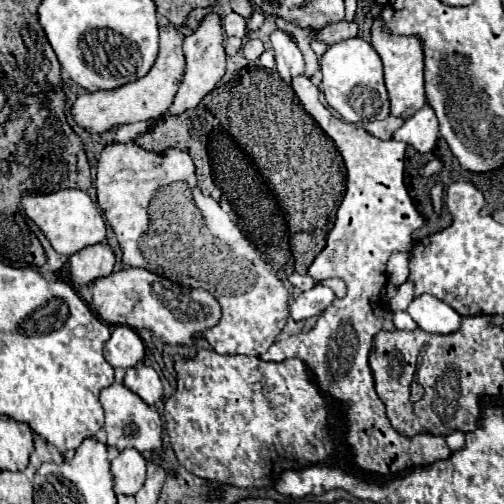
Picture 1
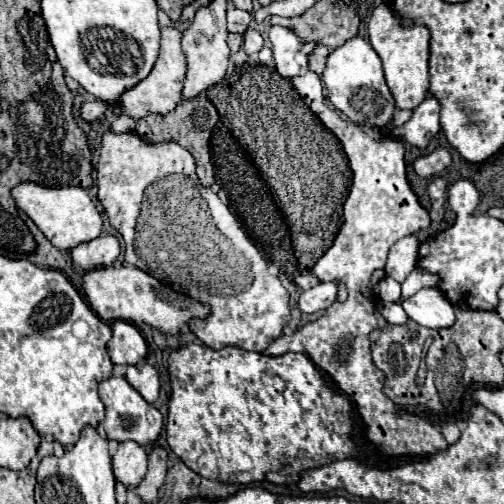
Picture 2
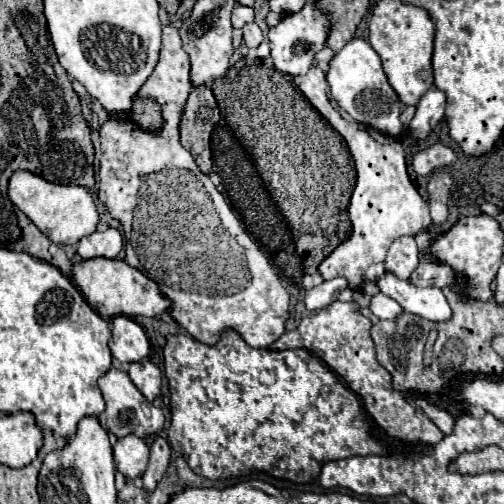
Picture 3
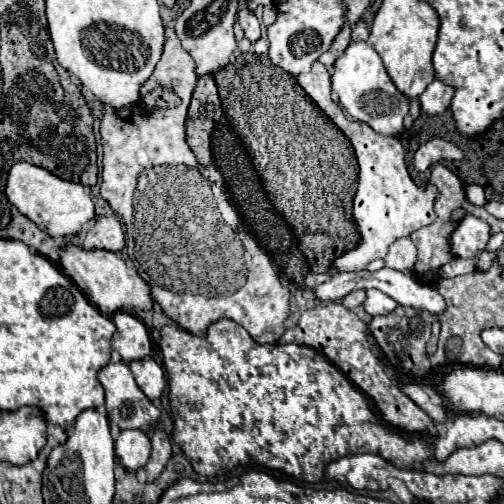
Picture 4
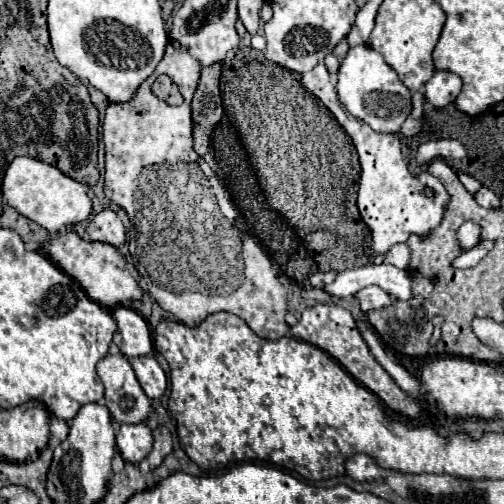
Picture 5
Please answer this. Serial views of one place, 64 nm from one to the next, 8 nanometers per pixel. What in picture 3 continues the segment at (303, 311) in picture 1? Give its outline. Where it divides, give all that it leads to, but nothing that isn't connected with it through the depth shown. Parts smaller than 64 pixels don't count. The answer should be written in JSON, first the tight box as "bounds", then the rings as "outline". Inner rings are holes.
{"bounds":[304,278,346,312],"outline":[[[336,278],[336,280],[322,282],[320,286],[314,286],[312,290],[306,292],[306,296],[304,296],[304,306],[306,306],[310,312],[322,310],[322,308],[326,308],[328,304],[332,304],[344,288],[346,288],[346,280],[344,280],[344,278]]]}

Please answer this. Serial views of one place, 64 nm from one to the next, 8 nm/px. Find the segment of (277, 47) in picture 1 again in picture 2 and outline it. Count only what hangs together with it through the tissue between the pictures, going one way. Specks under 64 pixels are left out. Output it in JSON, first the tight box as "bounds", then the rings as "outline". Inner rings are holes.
{"bounds":[270,26,314,78],"outline":[[[272,26],[270,42],[280,76],[294,78],[308,72],[308,54],[312,52],[314,44],[300,44],[296,34],[282,26]]]}

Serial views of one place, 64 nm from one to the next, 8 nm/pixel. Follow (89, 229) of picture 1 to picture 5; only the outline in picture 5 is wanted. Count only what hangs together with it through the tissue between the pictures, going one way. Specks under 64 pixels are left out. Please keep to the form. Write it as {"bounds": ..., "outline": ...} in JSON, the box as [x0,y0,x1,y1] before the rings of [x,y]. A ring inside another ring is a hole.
{"bounds":[2,156,92,236],"outline":[[[18,156],[6,170],[2,182],[2,194],[6,202],[16,208],[22,216],[30,218],[38,226],[46,228],[52,236],[72,228],[78,222],[88,220],[92,214],[92,202],[88,198],[88,186],[64,176],[58,168],[32,160],[28,156]]]}

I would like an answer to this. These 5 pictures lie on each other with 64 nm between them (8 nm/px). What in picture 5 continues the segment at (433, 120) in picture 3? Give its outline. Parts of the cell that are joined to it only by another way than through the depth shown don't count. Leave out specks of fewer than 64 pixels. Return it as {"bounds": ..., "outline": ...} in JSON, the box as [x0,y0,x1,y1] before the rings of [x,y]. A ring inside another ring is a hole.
{"bounds":[424,70,462,108],"outline":[[[436,70],[432,80],[428,80],[428,84],[426,84],[424,98],[434,108],[444,108],[450,102],[454,102],[454,98],[460,94],[460,88],[462,88],[462,84],[460,84],[458,76]]]}

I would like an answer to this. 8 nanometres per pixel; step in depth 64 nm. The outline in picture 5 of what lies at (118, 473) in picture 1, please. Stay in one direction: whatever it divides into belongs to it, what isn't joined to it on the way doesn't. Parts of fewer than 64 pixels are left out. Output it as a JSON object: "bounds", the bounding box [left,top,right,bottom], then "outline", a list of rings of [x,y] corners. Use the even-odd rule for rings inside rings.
{"bounds":[116,424,152,464],"outline":[[[122,424],[116,436],[116,448],[124,462],[138,464],[152,450],[152,432],[146,424]]]}

